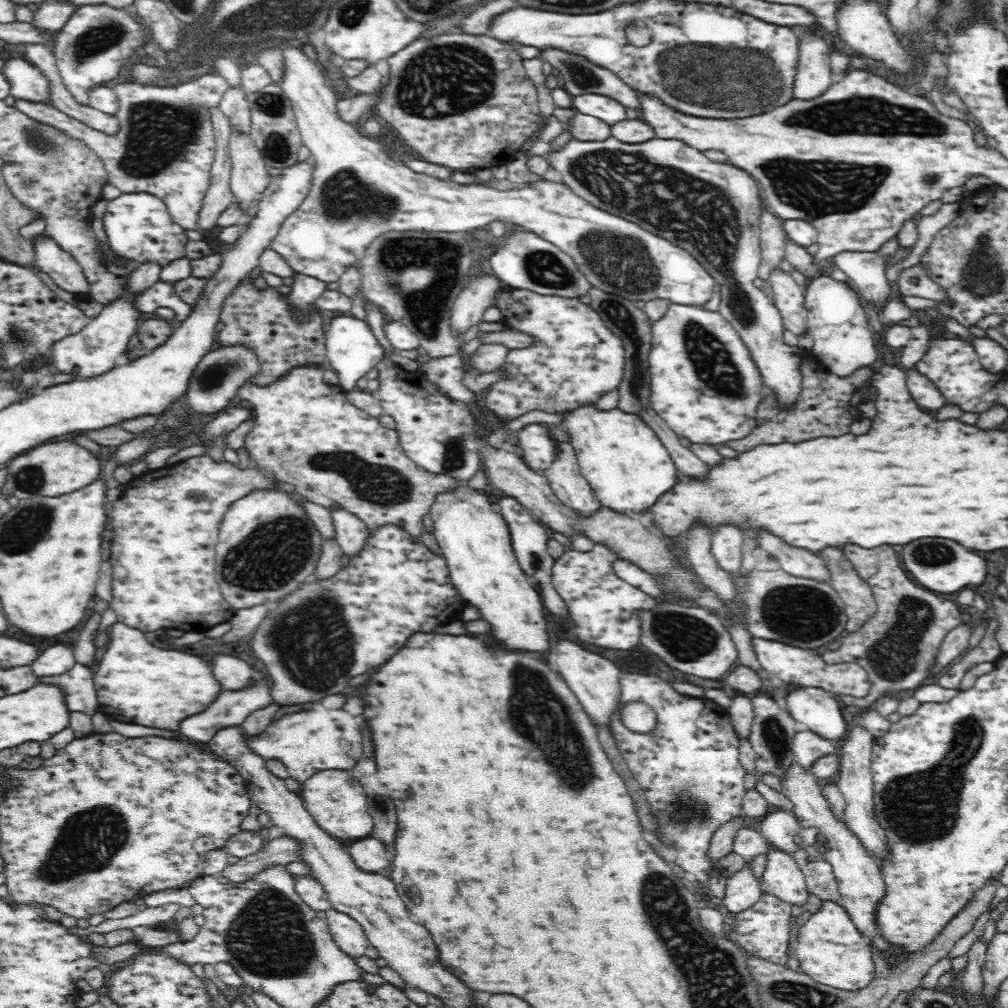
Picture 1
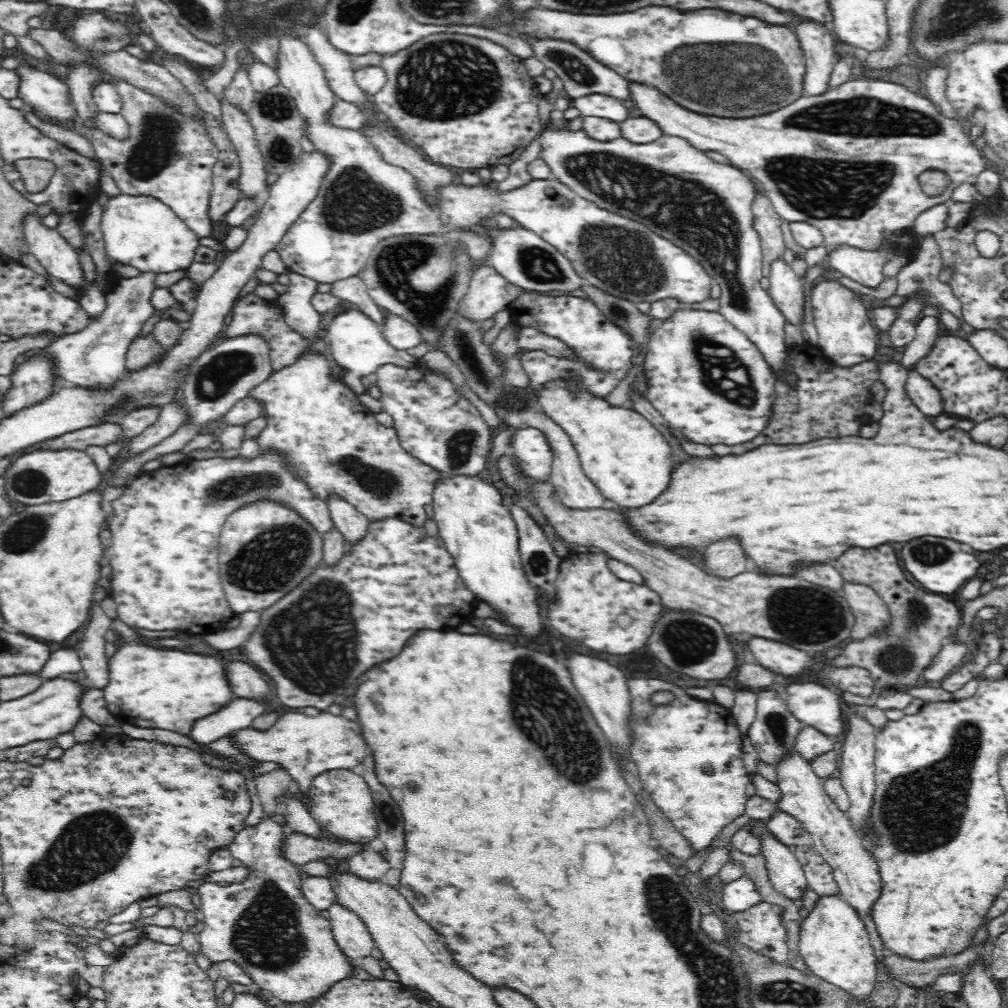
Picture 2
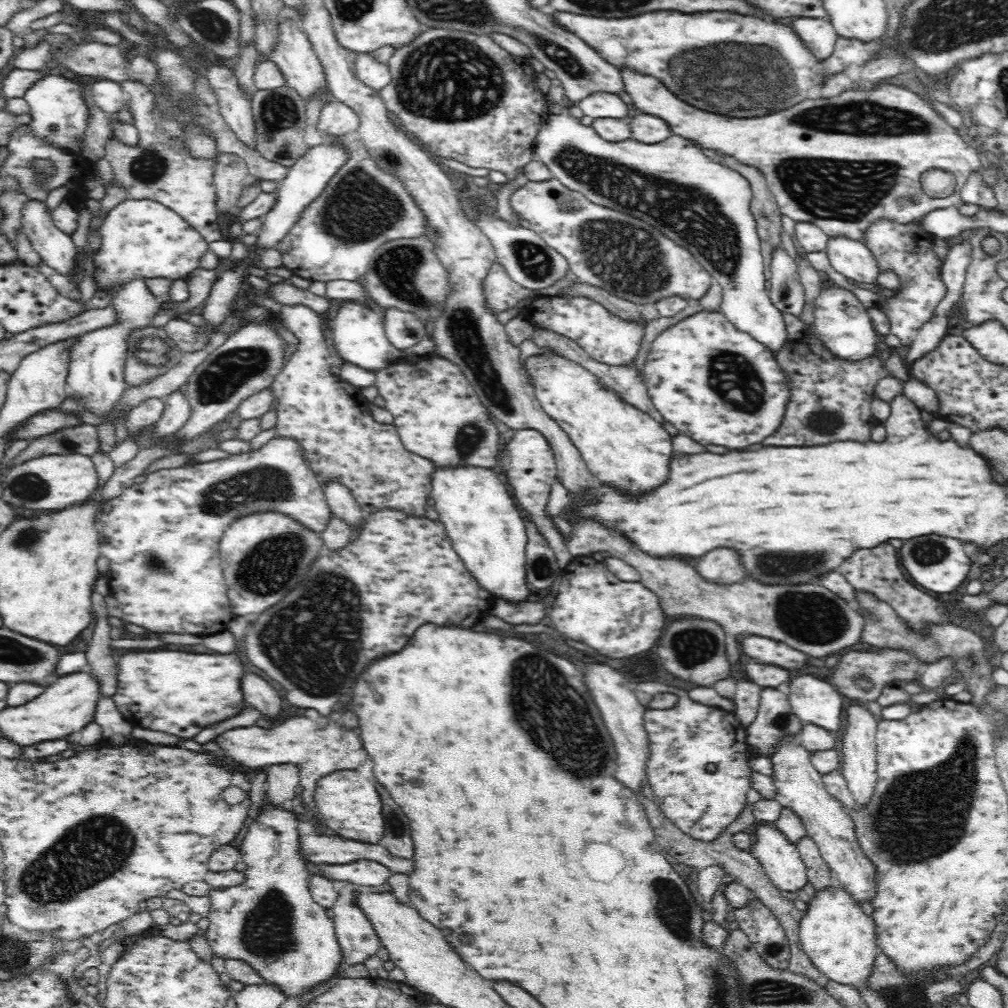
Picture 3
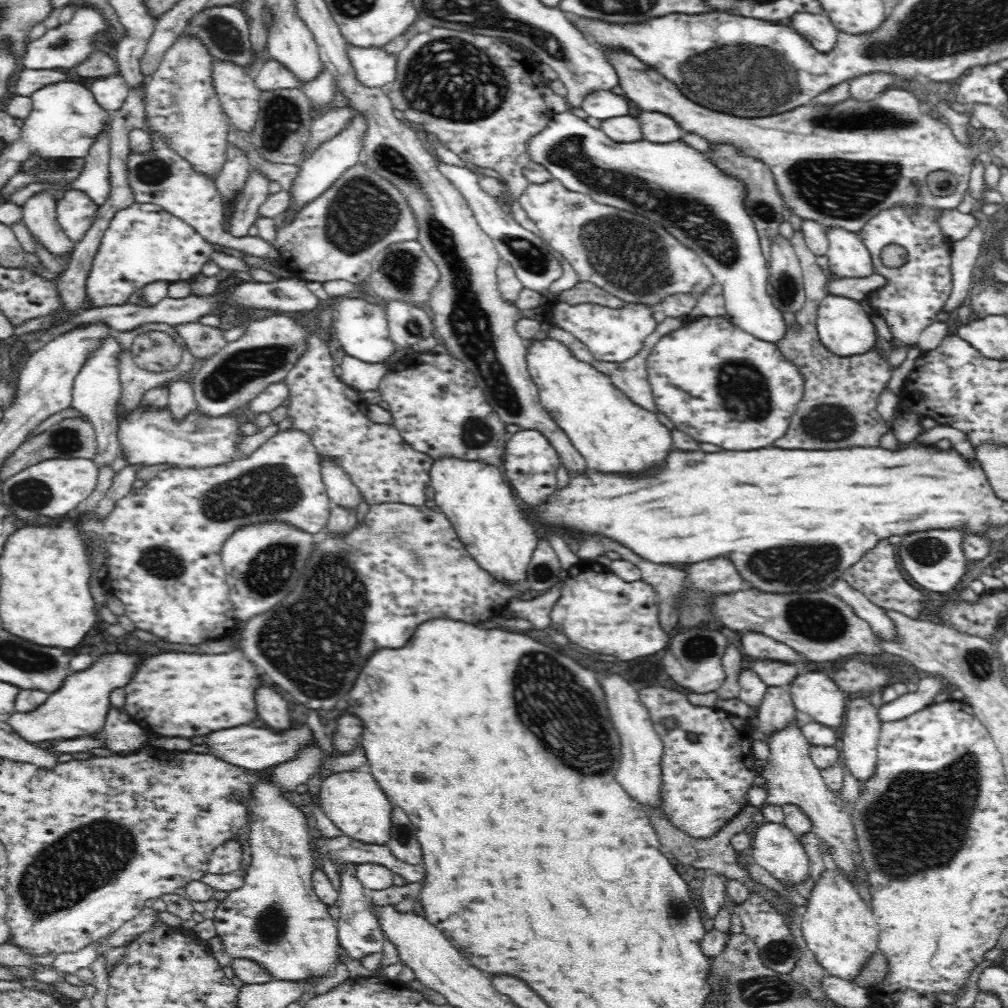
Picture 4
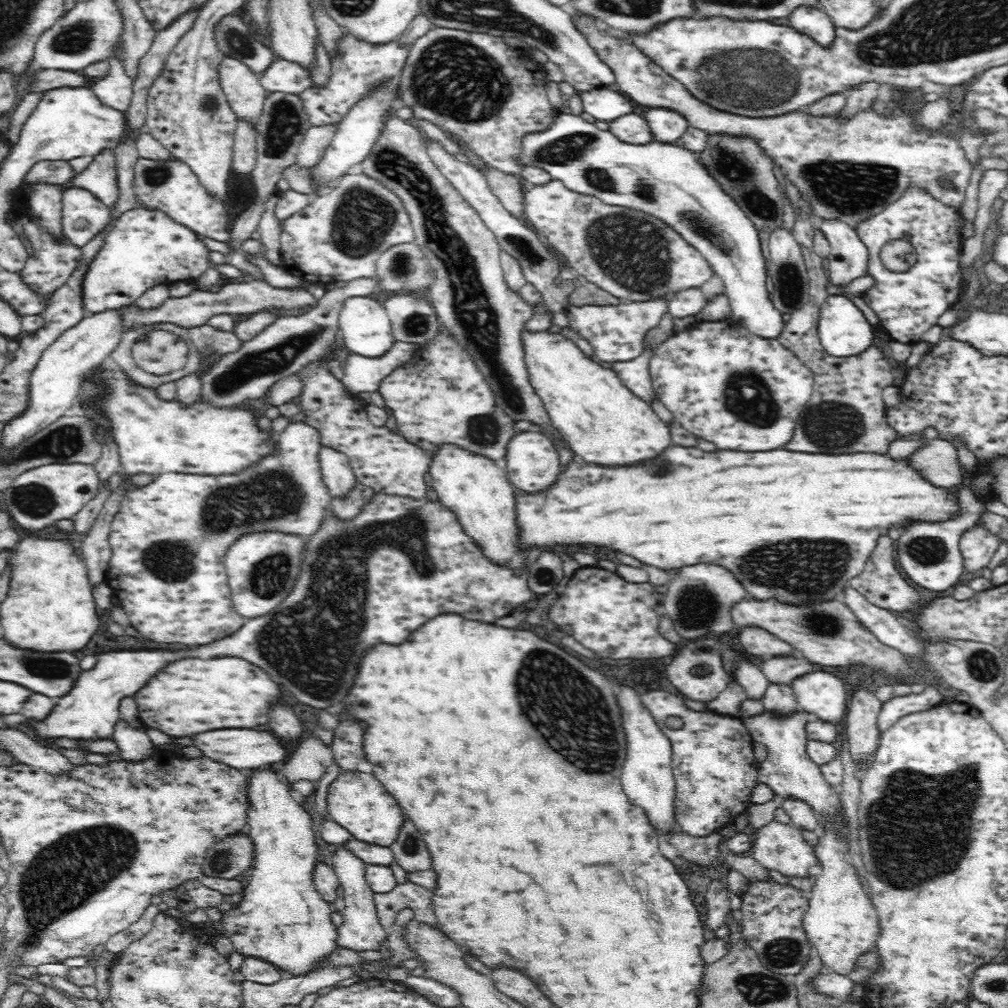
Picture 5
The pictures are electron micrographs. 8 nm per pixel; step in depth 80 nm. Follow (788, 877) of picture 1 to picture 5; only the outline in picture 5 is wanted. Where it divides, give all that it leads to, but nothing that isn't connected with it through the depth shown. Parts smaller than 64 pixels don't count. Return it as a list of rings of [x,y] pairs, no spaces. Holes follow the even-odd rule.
[[[778,820],[756,832],[748,855],[767,870],[778,870],[784,876],[808,876],[816,864],[815,848],[806,842],[799,829]]]

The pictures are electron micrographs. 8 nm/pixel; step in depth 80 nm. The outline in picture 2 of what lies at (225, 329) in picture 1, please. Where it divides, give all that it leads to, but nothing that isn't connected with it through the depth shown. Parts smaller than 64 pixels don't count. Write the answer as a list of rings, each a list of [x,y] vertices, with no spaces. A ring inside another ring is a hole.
[[[248,292],[246,296],[238,296],[232,304],[230,312],[230,324],[224,330],[224,336],[228,338],[241,338],[251,336],[259,336],[261,340],[265,340],[265,346],[268,347],[267,358],[270,361],[272,374],[282,371],[284,368],[292,367],[304,354],[322,354],[327,355],[329,352],[329,343],[326,341],[324,333],[319,333],[313,337],[300,335],[296,329],[288,325],[284,318],[284,311],[276,302],[266,302],[262,300],[258,294]]]

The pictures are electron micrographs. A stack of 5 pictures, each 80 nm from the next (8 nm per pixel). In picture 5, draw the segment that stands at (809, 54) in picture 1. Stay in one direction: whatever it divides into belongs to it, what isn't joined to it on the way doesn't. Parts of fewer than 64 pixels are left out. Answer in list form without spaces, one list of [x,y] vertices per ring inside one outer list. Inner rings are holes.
[[[819,6],[795,8],[788,16],[788,25],[818,42],[820,46],[832,44],[837,28],[829,14]]]

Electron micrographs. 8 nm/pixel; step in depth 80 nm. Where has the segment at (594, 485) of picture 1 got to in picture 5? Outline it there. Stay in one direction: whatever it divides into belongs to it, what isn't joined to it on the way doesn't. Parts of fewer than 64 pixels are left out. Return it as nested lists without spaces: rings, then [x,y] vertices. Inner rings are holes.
[[[523,329],[524,361],[536,395],[543,400],[552,427],[560,433],[560,438],[576,455],[586,463],[600,464],[602,467],[631,467],[632,464],[650,460],[663,454],[672,446],[668,423],[662,421],[650,406],[650,402],[636,396],[616,375],[616,371],[603,368],[593,357],[584,354],[580,347],[560,332]]]

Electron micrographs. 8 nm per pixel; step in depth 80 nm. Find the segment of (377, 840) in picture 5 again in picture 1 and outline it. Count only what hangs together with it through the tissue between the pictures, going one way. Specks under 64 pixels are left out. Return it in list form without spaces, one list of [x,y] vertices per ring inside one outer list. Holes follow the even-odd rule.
[[[321,771],[302,783],[299,795],[316,824],[328,834],[355,841],[371,834],[373,820],[366,812],[364,789],[347,771]]]

